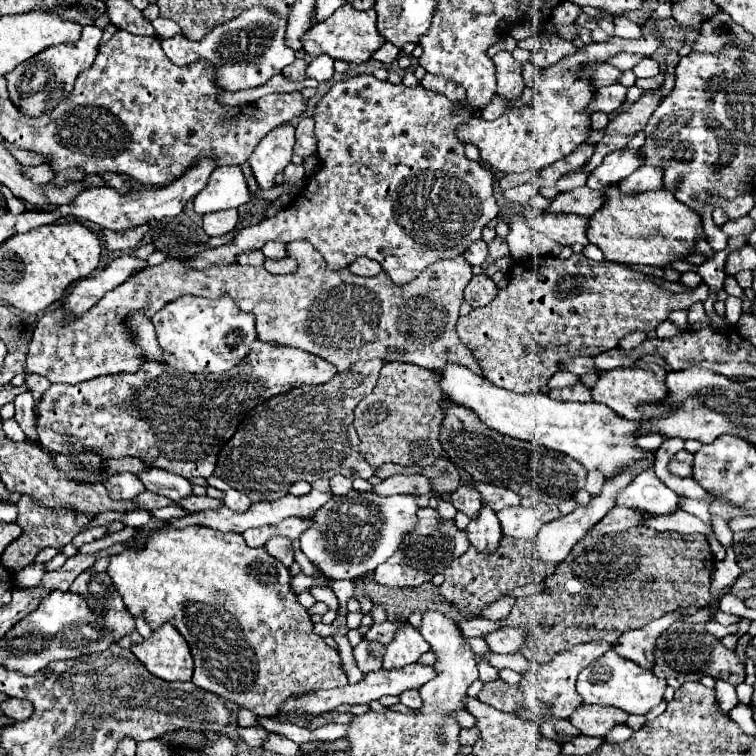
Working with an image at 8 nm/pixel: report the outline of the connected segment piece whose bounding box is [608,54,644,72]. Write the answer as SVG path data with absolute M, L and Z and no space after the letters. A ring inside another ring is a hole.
M616 54L616 56L612 56L608 62L614 66L614 68L618 68L620 72L624 72L624 70L630 70L640 58L644 58L644 56L632 56L632 54Z

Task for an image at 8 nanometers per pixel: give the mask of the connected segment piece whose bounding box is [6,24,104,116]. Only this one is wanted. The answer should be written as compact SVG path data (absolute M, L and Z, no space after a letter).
M90 24L90 26L82 26L80 32L82 32L80 40L72 42L72 46L60 44L60 46L52 46L48 50L42 50L40 54L36 54L36 58L28 58L28 62L22 62L16 70L12 70L6 76L12 102L18 108L22 108L26 114L38 116L38 114L50 112L58 102L62 102L72 92L76 76L82 70L86 70L88 66L92 66L104 30Z

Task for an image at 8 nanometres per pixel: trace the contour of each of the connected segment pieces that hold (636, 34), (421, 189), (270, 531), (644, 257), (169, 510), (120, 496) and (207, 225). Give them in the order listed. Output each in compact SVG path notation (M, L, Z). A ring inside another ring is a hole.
M618 14L616 16L616 34L618 36L624 36L624 38L640 38L642 30L630 18L626 18L624 14Z
M358 74L334 82L334 86L320 96L312 114L322 166L308 178L306 188L298 192L296 202L276 216L244 228L230 244L204 250L196 258L186 260L186 264L190 264L190 268L230 264L236 262L236 254L262 248L264 242L270 240L284 244L308 240L314 250L322 254L330 270L346 268L356 258L366 256L380 262L396 286L412 282L428 264L462 254L482 236L482 228L498 216L496 200L492 196L492 172L480 162L466 158L464 142L460 142L456 134L458 126L470 116L472 112L460 102L444 98L444 94L436 94L434 90L424 90L420 84L408 88L404 84L378 80L372 74Z
M262 526L262 528L250 528L244 534L244 540L248 546L264 546L266 540L270 540L274 536L274 528L270 526Z
M618 184L604 188L604 204L590 218L586 236L590 244L598 246L606 260L624 262L624 264L644 264L666 268L666 262L690 254L696 238L704 234L700 216L676 202L668 190L648 190L648 192L630 192L624 194Z
M175 505L158 508L150 511L151 515L157 519L171 521L188 515L190 512Z
M130 472L110 476L104 482L104 486L108 488L110 498L114 498L114 500L132 500L138 494L146 492L146 486L142 484L142 480L136 474L130 474Z
M236 208L206 214L206 216L204 216L204 222L202 222L202 226L204 226L204 230L206 230L208 236L226 234L226 232L230 232L236 224L238 224L238 210L236 210Z

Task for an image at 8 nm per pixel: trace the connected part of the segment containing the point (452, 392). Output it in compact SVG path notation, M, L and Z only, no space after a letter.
M450 362L444 372L438 372L438 376L442 378L438 380L438 386L442 388L444 396L450 402L476 412L488 428L510 438L528 440L550 450L564 452L578 460L586 470L598 468L604 476L612 476L618 468L650 454L638 450L634 444L634 432L640 428L640 422L620 418L614 410L608 410L608 406L600 406L598 402L558 402L546 392L518 394L514 390L494 386L486 378L454 362Z

